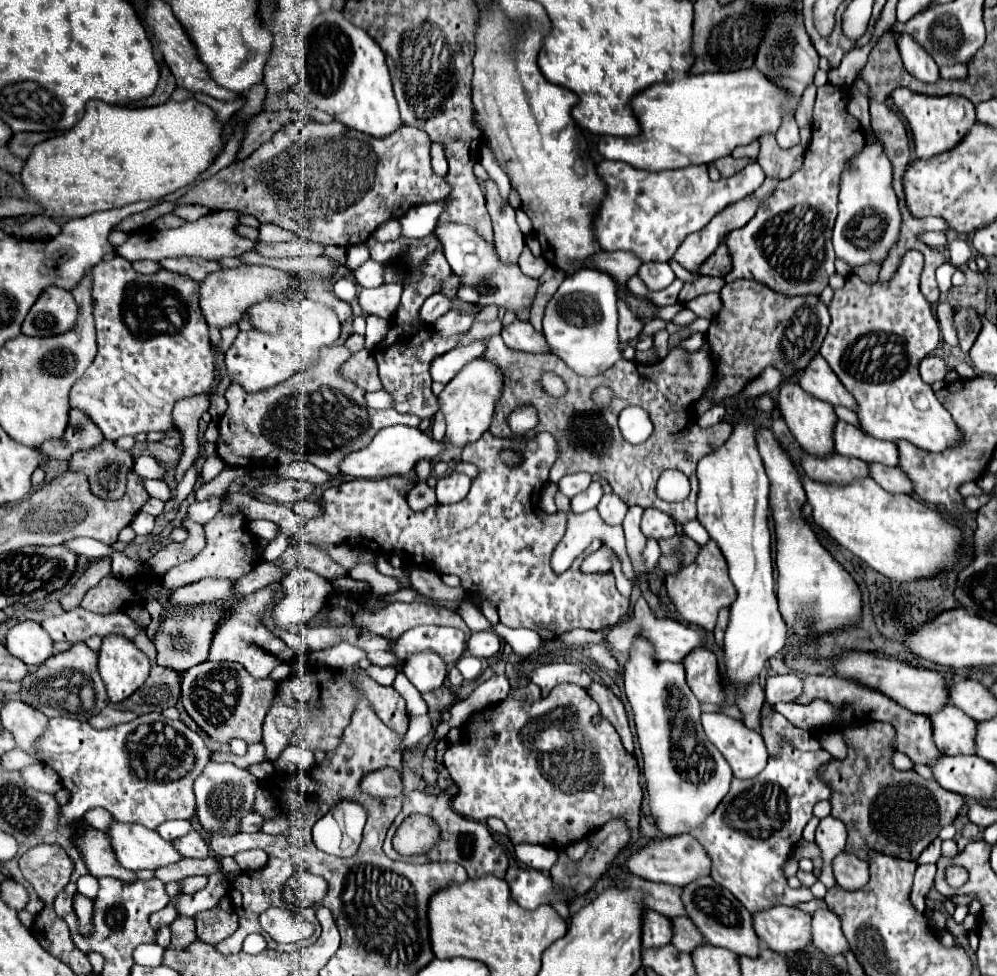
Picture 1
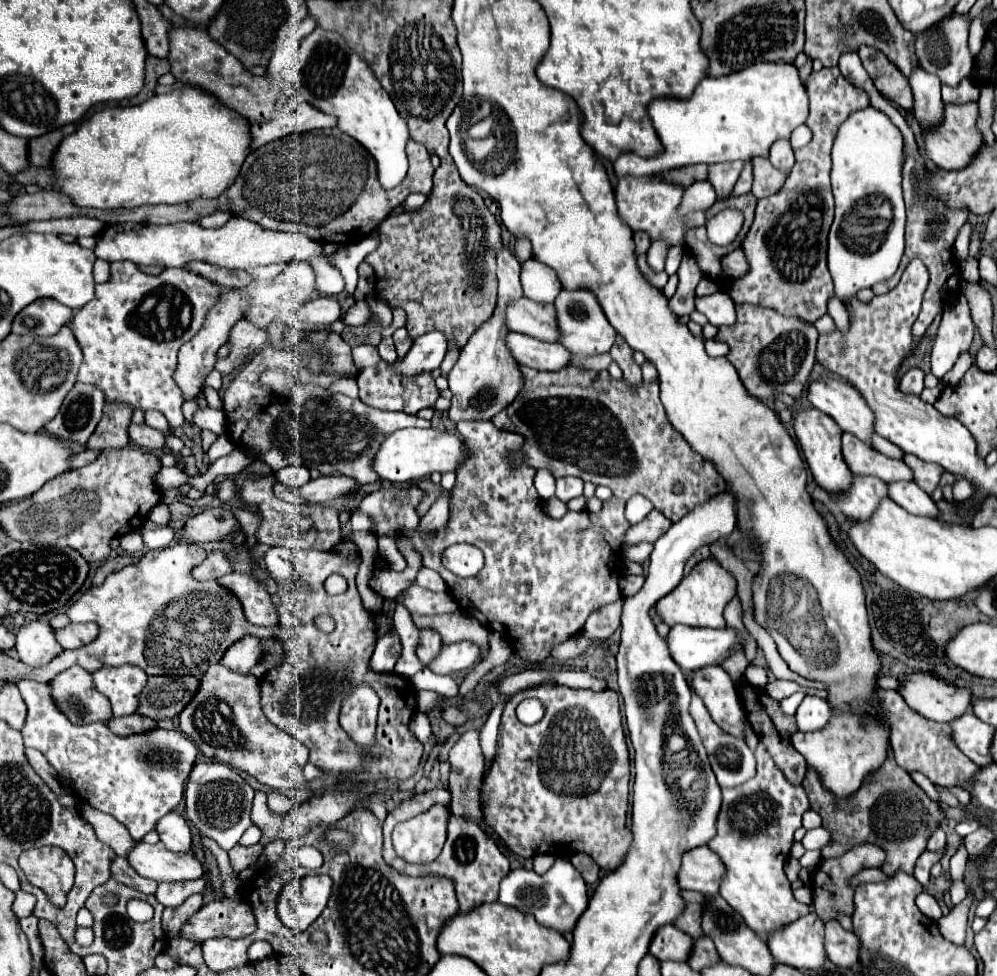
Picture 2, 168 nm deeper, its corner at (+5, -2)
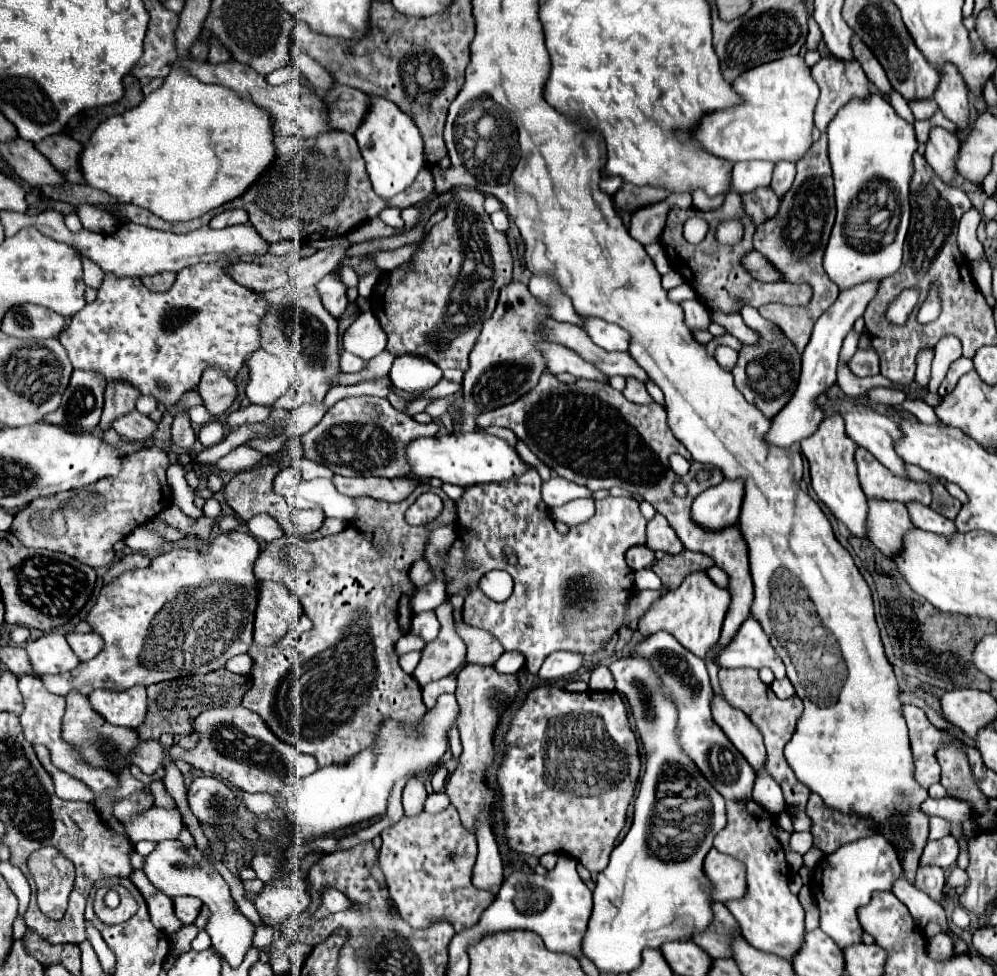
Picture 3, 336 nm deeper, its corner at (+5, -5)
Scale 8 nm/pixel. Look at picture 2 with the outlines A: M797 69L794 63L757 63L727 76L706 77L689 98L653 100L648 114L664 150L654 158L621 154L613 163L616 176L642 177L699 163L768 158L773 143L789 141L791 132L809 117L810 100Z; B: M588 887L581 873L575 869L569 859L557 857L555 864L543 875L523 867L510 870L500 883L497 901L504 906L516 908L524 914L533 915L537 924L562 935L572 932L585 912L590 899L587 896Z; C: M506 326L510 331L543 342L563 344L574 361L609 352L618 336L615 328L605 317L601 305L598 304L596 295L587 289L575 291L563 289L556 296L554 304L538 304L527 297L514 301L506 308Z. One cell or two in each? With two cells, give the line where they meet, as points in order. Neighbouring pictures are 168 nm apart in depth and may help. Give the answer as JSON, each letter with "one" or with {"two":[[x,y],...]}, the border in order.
{"A":"one","B":"one","C":{"two":[[554,304],[557,323],[560,342]]}}

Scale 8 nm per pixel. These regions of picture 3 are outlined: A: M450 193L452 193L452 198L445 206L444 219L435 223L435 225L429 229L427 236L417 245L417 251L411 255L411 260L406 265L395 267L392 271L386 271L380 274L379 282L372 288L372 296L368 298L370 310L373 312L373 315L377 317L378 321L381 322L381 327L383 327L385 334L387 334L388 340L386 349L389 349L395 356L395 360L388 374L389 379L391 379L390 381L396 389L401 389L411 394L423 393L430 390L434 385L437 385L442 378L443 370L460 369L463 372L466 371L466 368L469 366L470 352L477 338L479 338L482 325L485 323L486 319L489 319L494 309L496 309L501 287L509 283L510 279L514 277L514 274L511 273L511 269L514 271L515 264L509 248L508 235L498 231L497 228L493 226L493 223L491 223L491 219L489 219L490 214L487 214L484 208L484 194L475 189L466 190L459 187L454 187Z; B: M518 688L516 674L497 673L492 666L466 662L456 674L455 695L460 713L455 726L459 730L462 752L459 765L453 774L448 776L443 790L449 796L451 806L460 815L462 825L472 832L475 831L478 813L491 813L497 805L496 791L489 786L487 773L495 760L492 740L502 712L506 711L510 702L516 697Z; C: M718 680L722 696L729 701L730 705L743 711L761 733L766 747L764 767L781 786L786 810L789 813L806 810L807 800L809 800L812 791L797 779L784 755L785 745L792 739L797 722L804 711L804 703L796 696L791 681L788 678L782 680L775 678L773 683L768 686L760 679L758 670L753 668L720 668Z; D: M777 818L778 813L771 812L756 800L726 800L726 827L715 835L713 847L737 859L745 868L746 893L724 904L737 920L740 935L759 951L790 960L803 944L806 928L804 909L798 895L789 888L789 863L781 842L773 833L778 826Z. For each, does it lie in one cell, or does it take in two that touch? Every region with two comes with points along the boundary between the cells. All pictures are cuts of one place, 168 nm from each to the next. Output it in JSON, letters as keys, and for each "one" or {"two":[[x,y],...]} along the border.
{"A":{"two":[[395,356],[407,352],[427,356],[442,370]]},"B":"one","C":{"two":[[770,685],[770,688],[778,698],[795,696]]},"D":"one"}

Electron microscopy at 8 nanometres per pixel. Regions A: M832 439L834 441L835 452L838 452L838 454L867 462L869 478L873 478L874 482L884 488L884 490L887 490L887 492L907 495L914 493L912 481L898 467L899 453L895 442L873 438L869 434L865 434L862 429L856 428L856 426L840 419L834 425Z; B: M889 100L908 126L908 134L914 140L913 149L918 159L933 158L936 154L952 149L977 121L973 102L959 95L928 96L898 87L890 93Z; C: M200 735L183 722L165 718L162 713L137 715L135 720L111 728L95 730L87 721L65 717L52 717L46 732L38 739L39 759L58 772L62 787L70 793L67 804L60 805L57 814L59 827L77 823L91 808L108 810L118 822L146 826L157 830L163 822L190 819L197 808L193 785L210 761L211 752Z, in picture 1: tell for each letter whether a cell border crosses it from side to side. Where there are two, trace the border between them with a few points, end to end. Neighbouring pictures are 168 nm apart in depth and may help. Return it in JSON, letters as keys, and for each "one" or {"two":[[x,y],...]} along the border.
{"A":{"two":[[867,463],[877,461],[885,465],[895,465],[897,467]]},"B":"one","C":"one"}

